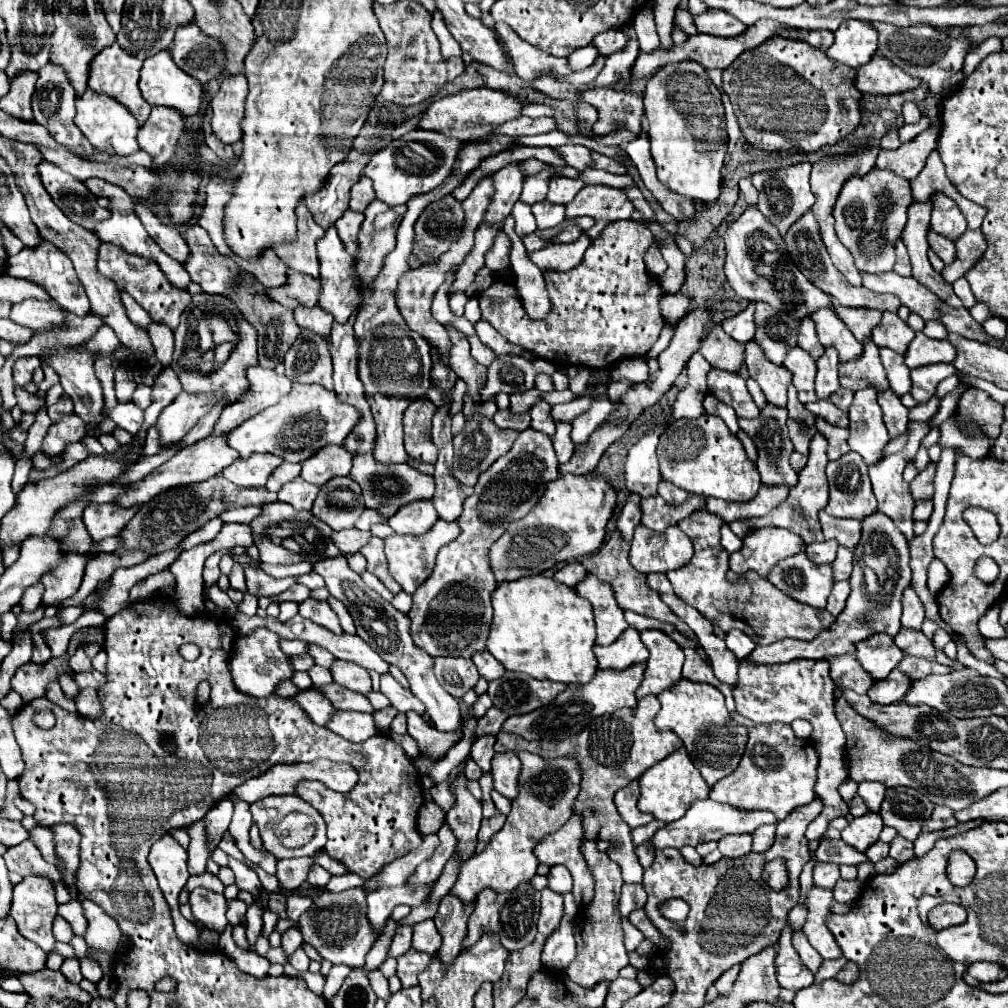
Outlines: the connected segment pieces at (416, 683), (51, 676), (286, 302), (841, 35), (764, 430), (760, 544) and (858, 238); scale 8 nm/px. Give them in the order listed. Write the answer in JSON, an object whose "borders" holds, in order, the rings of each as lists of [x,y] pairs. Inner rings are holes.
{"borders":[[[[345,557],[321,559],[321,561],[313,563],[313,571],[325,579],[329,593],[347,607],[347,611],[351,613],[351,617],[355,621],[357,635],[361,639],[365,639],[373,647],[373,651],[379,653],[379,657],[383,661],[397,665],[403,671],[403,675],[407,677],[409,685],[411,685],[411,691],[425,703],[435,729],[445,731],[445,733],[459,731],[459,727],[461,727],[459,703],[437,683],[437,679],[433,675],[433,657],[413,643],[411,633],[409,633],[409,627],[411,627],[409,617],[405,613],[397,611],[391,603],[385,603],[385,599],[381,599],[381,595],[377,595],[375,591],[369,591],[369,587],[365,587],[365,583],[361,581],[361,575],[355,573],[347,565]]],[[[69,653],[57,659],[49,659],[45,663],[27,663],[21,665],[11,679],[13,691],[17,691],[23,697],[23,703],[29,703],[31,699],[45,697],[47,685],[53,681],[59,681],[63,673],[75,675],[75,671],[69,667]]],[[[289,269],[287,281],[279,287],[267,289],[267,297],[289,309],[297,305],[317,305],[319,303],[319,283],[317,279],[305,273]]],[[[845,19],[835,31],[835,43],[825,49],[825,55],[837,63],[857,69],[873,57],[875,49],[877,31],[865,21]]],[[[765,407],[757,419],[739,419],[739,427],[753,439],[759,459],[757,459],[757,469],[761,475],[761,483],[765,487],[787,487],[793,489],[797,483],[797,473],[789,463],[789,455],[793,451],[793,443],[785,431],[787,427],[787,411],[779,407]]],[[[777,527],[757,529],[743,539],[741,551],[729,557],[729,569],[739,577],[749,571],[755,571],[761,577],[769,577],[775,563],[797,555],[799,551],[805,551],[805,543],[801,543],[797,535]]],[[[873,167],[863,177],[849,177],[833,207],[835,233],[839,241],[855,257],[855,267],[863,273],[887,273],[895,265],[895,243],[907,223],[907,207],[911,203],[909,181],[889,169]]]]}

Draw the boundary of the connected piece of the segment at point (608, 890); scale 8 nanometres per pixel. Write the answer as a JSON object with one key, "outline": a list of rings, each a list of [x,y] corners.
{"outline":[[[583,841],[581,853],[585,857],[585,863],[595,879],[595,895],[593,899],[579,911],[575,919],[575,941],[577,941],[577,957],[567,967],[567,975],[579,983],[581,987],[593,987],[593,983],[599,983],[601,979],[613,981],[619,977],[619,969],[629,965],[627,951],[623,947],[623,927],[621,927],[621,913],[619,913],[619,897],[621,897],[621,869],[611,863],[611,859],[605,855],[605,851],[597,851],[595,841]]]}

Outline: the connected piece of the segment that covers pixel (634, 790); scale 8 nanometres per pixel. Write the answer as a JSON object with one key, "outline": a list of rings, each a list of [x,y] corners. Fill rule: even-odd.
{"outline":[[[631,781],[627,787],[619,789],[615,793],[615,799],[613,799],[615,807],[617,807],[617,813],[623,817],[623,821],[631,829],[647,825],[649,821],[653,821],[653,815],[645,815],[637,809],[637,795],[639,795],[639,783]]]}

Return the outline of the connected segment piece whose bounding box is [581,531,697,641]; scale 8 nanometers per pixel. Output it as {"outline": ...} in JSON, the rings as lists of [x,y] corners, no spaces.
{"outline":[[[615,531],[615,533],[611,535],[611,539],[609,539],[597,553],[585,557],[581,563],[583,563],[583,567],[585,567],[589,573],[593,573],[595,577],[599,577],[601,581],[605,581],[605,583],[609,583],[609,585],[613,587],[613,595],[615,595],[615,599],[617,599],[617,605],[619,605],[623,611],[629,609],[629,611],[633,611],[633,613],[639,613],[639,615],[645,615],[645,617],[653,617],[653,619],[671,623],[683,637],[695,641],[697,637],[695,637],[695,633],[691,631],[691,627],[685,625],[673,611],[669,611],[669,607],[665,607],[665,603],[661,603],[657,591],[653,591],[653,589],[647,587],[645,575],[631,567],[631,563],[629,563],[629,550],[630,542],[623,541],[621,535]]]}

